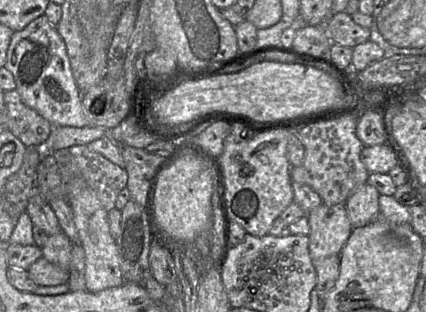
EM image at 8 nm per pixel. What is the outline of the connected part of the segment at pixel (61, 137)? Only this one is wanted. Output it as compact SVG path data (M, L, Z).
M52 126L50 135L45 142L41 143L36 147L38 152L41 154L41 159L44 155L53 154L56 150L77 146L77 145L87 145L88 143L108 135L108 130L104 128L98 128L94 126L87 126L83 128L77 128L75 126Z

